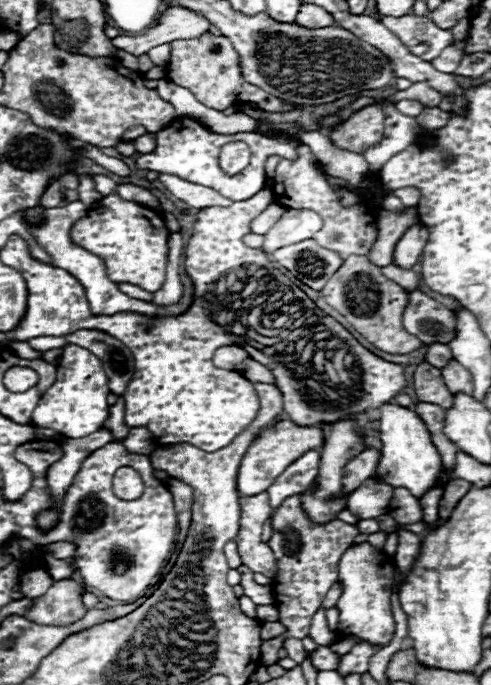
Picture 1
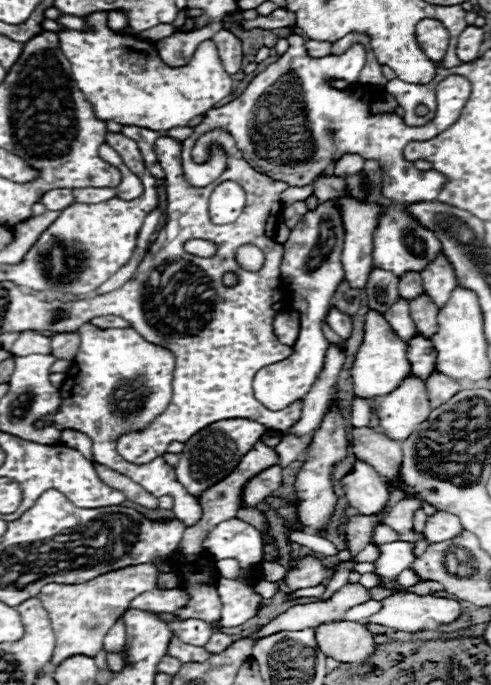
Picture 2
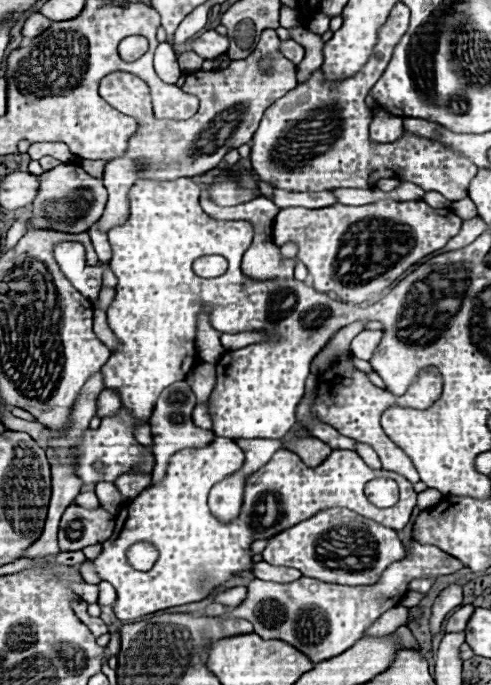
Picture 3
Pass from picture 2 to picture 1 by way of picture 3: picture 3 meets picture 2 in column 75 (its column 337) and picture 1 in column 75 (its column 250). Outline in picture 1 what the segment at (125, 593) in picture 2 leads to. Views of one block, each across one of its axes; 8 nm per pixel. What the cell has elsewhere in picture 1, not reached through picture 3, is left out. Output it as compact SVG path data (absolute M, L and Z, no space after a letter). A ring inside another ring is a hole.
M74 580L56 582L42 598L36 600L26 618L42 626L68 626L84 618L86 606L82 594L86 592L84 584Z

